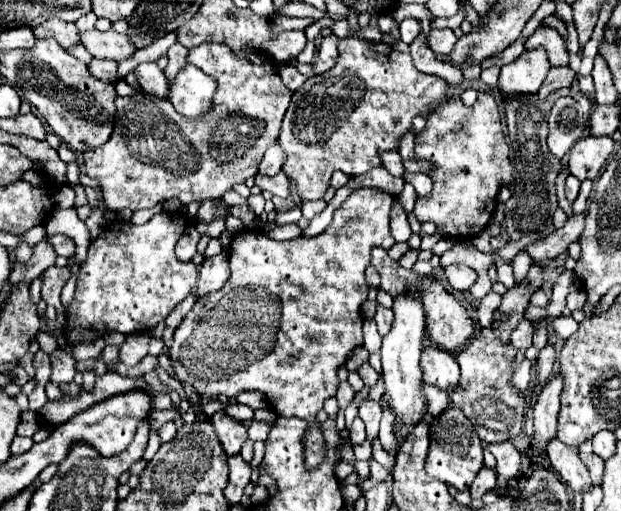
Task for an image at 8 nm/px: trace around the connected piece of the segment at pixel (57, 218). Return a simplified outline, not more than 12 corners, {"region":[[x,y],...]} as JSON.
{"region":[[76,208],[54,210],[48,236],[66,234],[76,242],[76,258],[86,258],[90,232]]}

